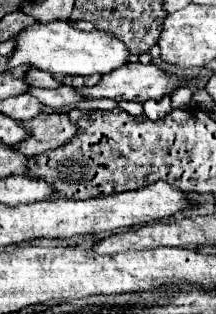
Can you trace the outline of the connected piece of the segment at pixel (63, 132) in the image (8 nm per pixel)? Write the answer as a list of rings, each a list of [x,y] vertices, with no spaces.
[[[64,112],[40,114],[34,120],[28,120],[26,128],[30,128],[30,140],[16,144],[16,148],[20,148],[20,152],[24,152],[26,156],[36,156],[46,150],[58,148],[78,132],[76,122],[72,122]]]

